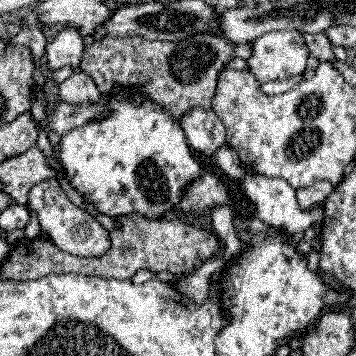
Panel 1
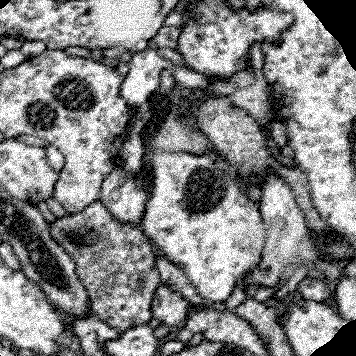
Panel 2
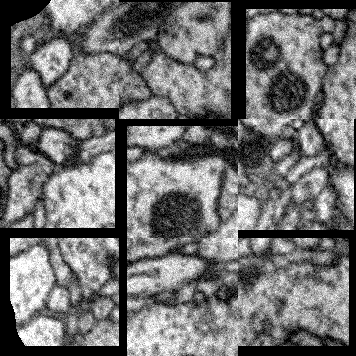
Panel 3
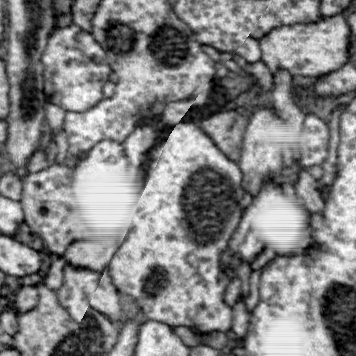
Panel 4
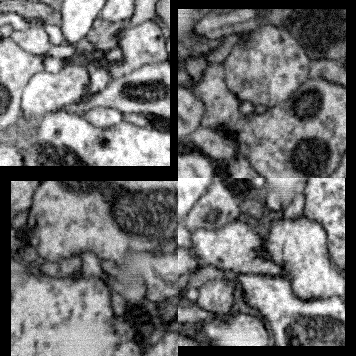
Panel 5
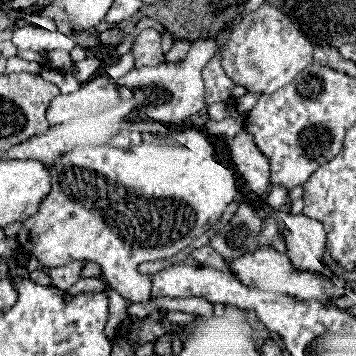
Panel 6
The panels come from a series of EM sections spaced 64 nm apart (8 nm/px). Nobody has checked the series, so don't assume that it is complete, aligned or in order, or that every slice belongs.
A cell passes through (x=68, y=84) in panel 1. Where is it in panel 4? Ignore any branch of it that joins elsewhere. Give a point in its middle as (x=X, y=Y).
(x=98, y=255)

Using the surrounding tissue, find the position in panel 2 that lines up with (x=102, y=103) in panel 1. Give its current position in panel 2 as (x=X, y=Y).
(x=163, y=284)

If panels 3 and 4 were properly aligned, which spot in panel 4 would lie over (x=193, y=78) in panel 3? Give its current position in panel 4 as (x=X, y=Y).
(x=111, y=105)

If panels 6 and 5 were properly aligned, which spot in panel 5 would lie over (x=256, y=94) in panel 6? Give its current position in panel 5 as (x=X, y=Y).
(x=256, y=109)

